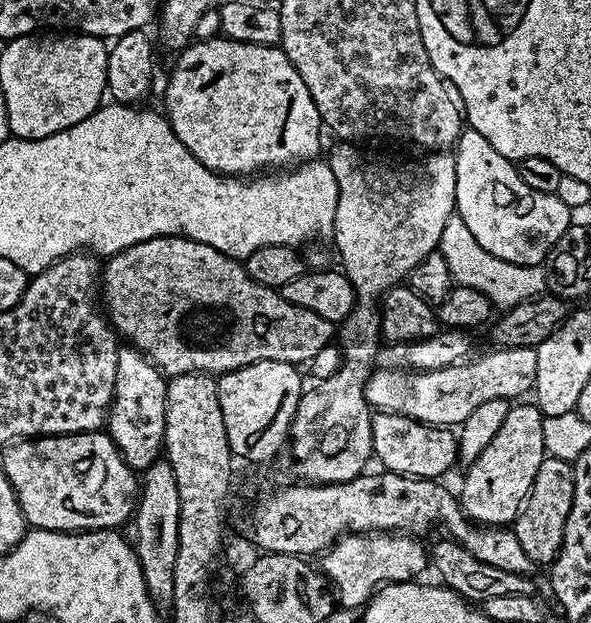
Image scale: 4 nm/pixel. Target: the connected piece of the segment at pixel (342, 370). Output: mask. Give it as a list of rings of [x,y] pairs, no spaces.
[[[339,141],[334,145],[331,156],[325,159],[333,169],[333,177],[337,177],[339,194],[333,240],[343,262],[341,270],[349,277],[357,302],[337,327],[342,366],[328,379],[304,390],[291,422],[289,451],[291,447],[295,471],[303,478],[300,480],[311,485],[344,483],[368,470],[367,462],[373,459],[373,411],[365,401],[363,385],[381,346],[379,311],[370,303],[374,304],[390,287],[400,286],[421,260],[436,251],[445,221],[456,214],[457,169],[450,150],[424,154],[420,163],[378,167],[363,160],[354,142]]]

